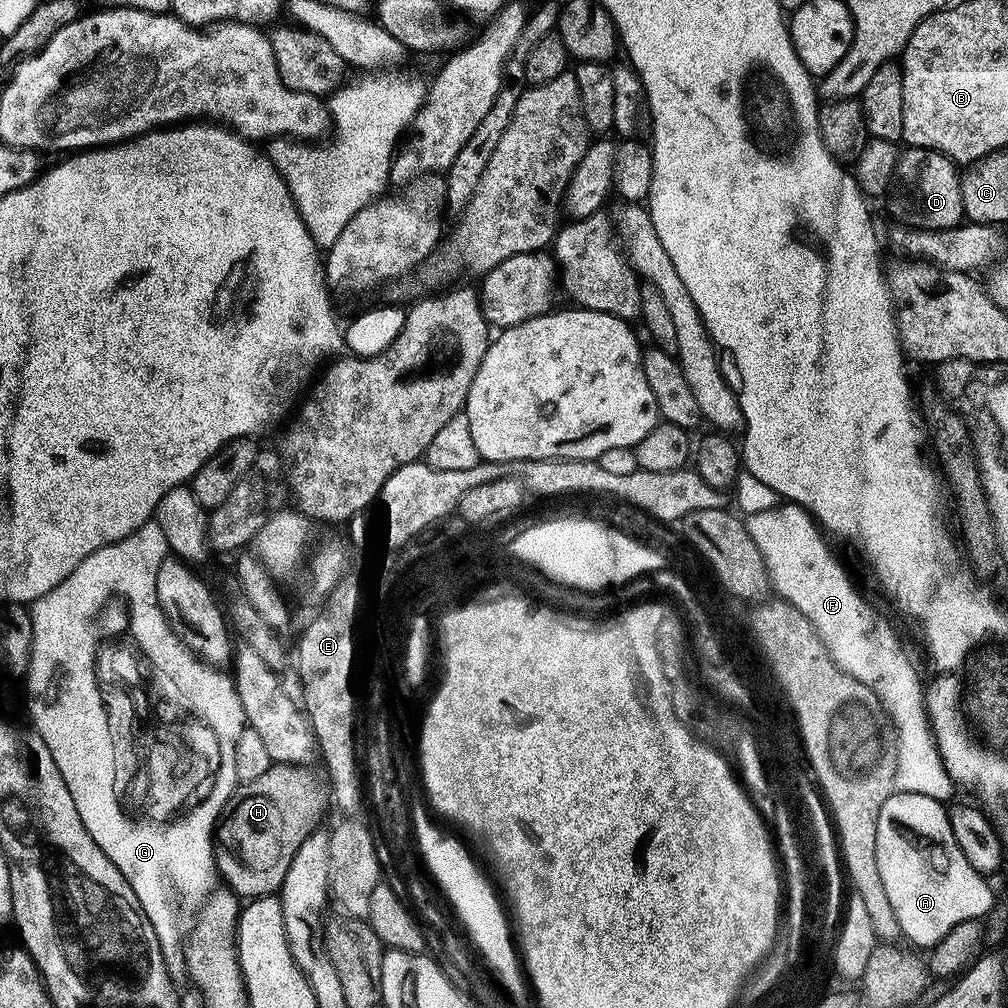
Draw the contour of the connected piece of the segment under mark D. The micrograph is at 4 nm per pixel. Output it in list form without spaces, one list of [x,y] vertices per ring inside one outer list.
[[[905,147],[898,156],[896,178],[892,190],[886,197],[888,212],[897,225],[905,229],[921,228],[941,232],[947,228],[958,228],[964,220],[962,210],[962,172],[956,161],[943,156],[933,148]]]

